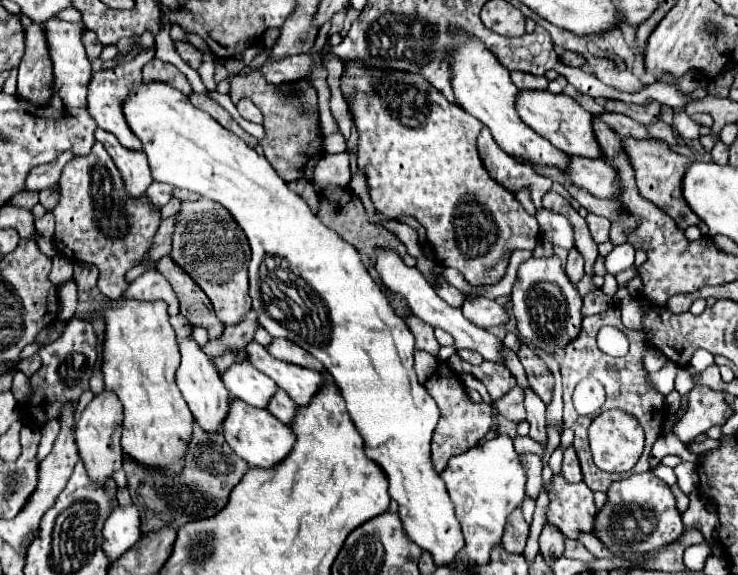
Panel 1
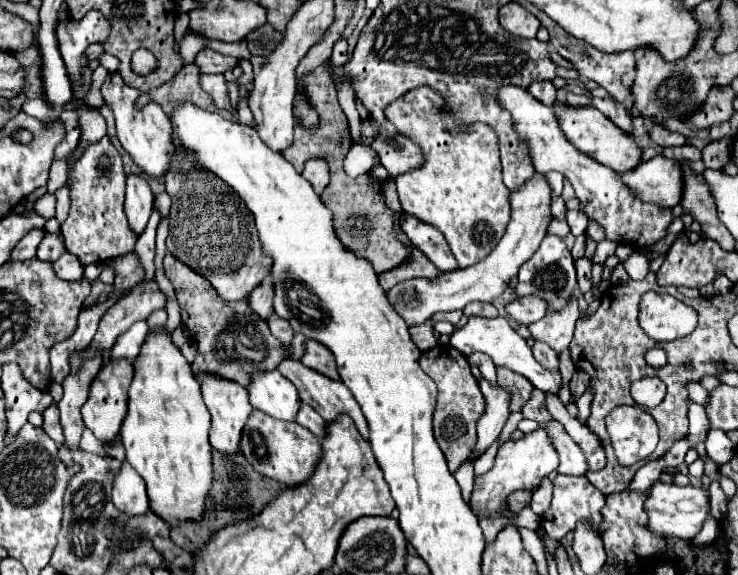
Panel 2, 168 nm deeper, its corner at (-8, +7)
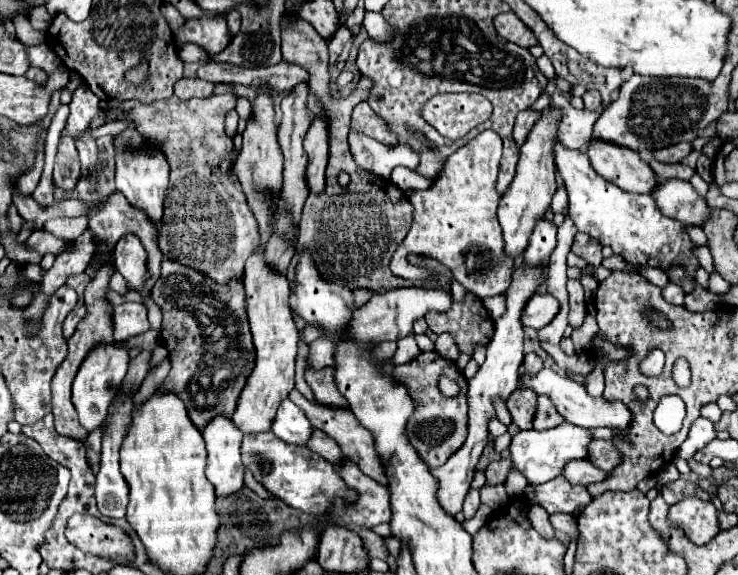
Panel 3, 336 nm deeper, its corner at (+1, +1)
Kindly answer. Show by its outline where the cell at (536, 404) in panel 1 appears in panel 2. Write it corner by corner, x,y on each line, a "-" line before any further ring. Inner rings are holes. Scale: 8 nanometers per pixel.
551,420
545,426
545,432
549,434
549,440
553,442
557,454
559,454
559,474
579,474
583,476
587,472
587,462
585,456
581,452
581,448
573,442
573,438
569,438
569,434
565,432
565,428

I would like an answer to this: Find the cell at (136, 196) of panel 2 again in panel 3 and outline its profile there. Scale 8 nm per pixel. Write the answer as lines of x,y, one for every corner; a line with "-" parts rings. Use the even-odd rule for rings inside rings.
124,236
114,250
114,266
128,282
128,290
138,292
148,282
146,250
136,236

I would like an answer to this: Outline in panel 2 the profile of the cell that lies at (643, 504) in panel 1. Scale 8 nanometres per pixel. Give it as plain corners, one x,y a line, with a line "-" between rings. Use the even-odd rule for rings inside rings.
657,480
647,490
645,512
649,516
647,526
649,526
649,530
653,530
653,534
663,536
663,538
691,540
691,536
695,536
701,530
703,520
707,518
707,512
709,512
707,492
703,488
695,488
691,484
689,486
677,486
673,482
665,484
665,482

